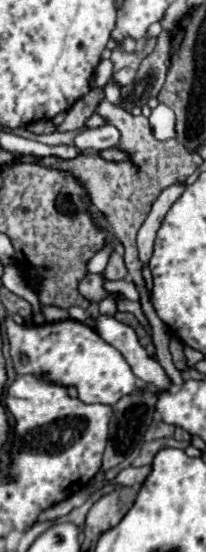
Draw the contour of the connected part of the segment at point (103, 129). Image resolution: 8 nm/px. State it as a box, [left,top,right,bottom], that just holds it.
[74,124,120,150]

